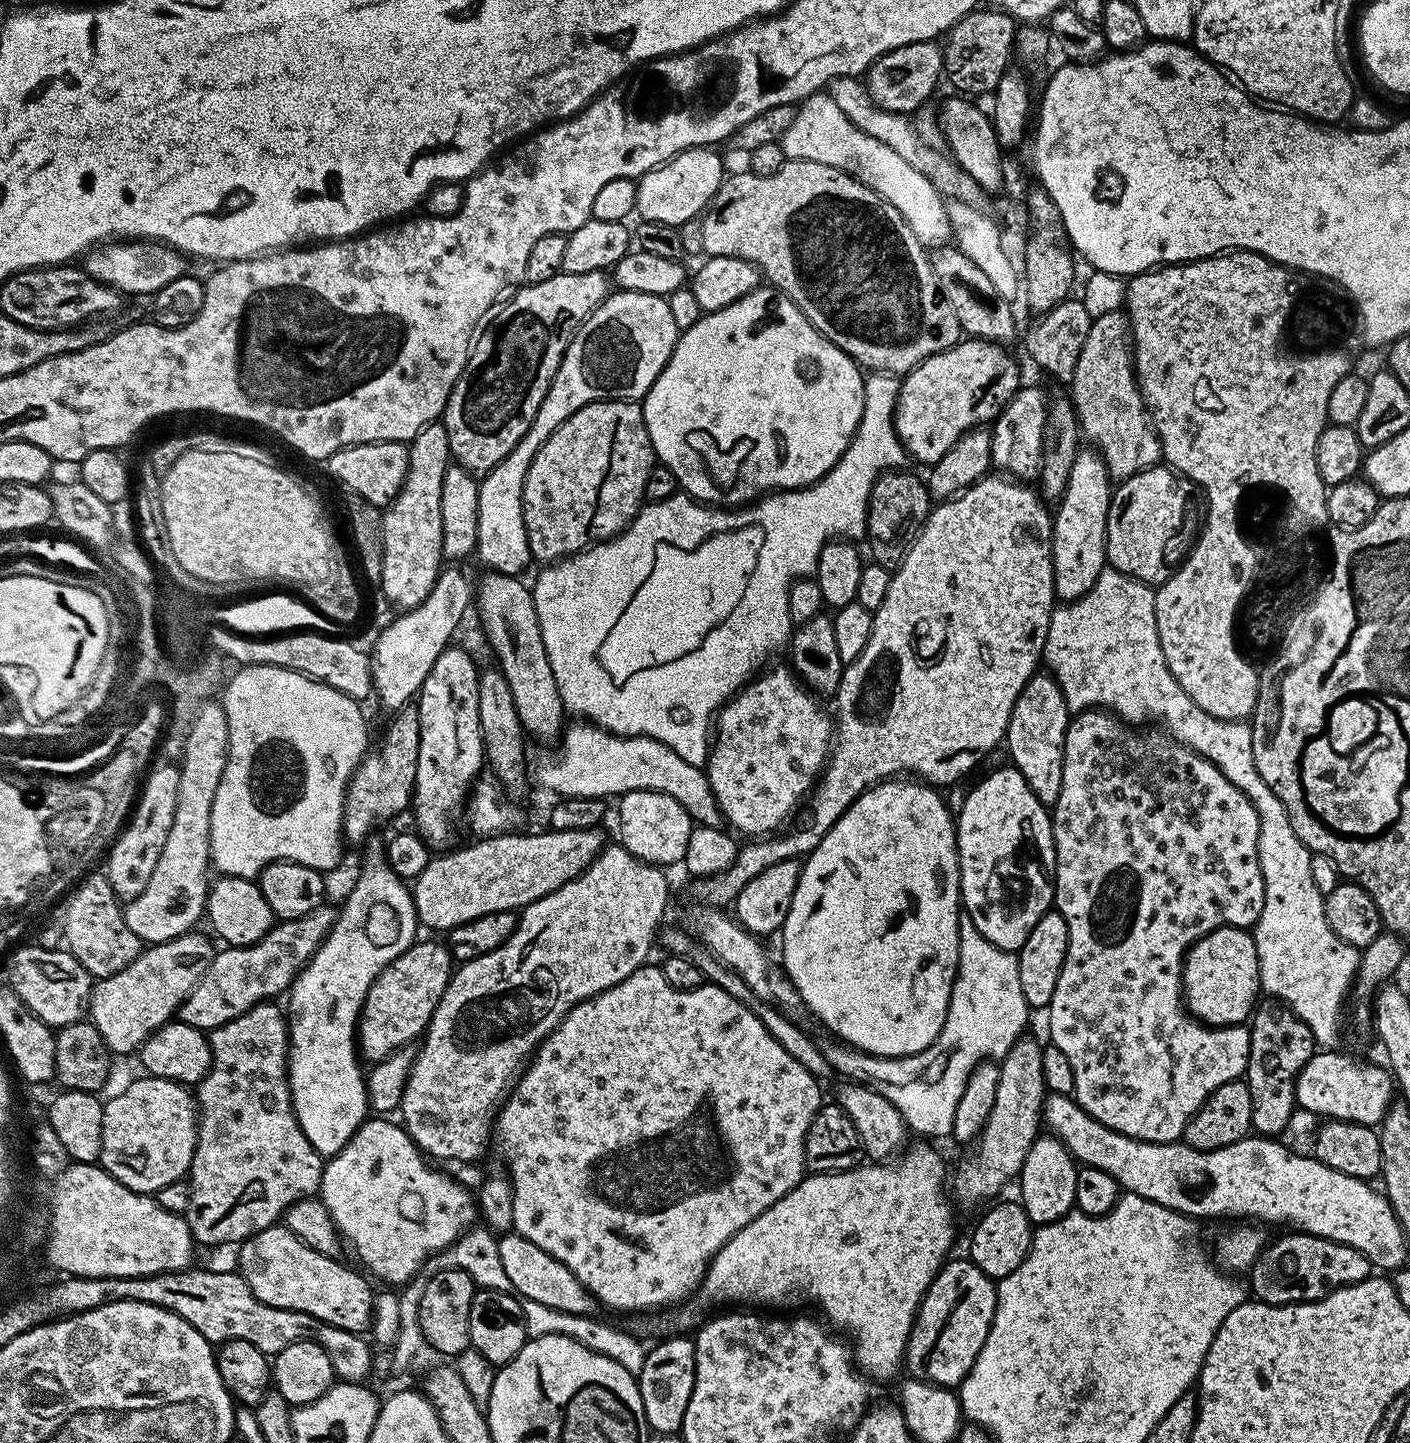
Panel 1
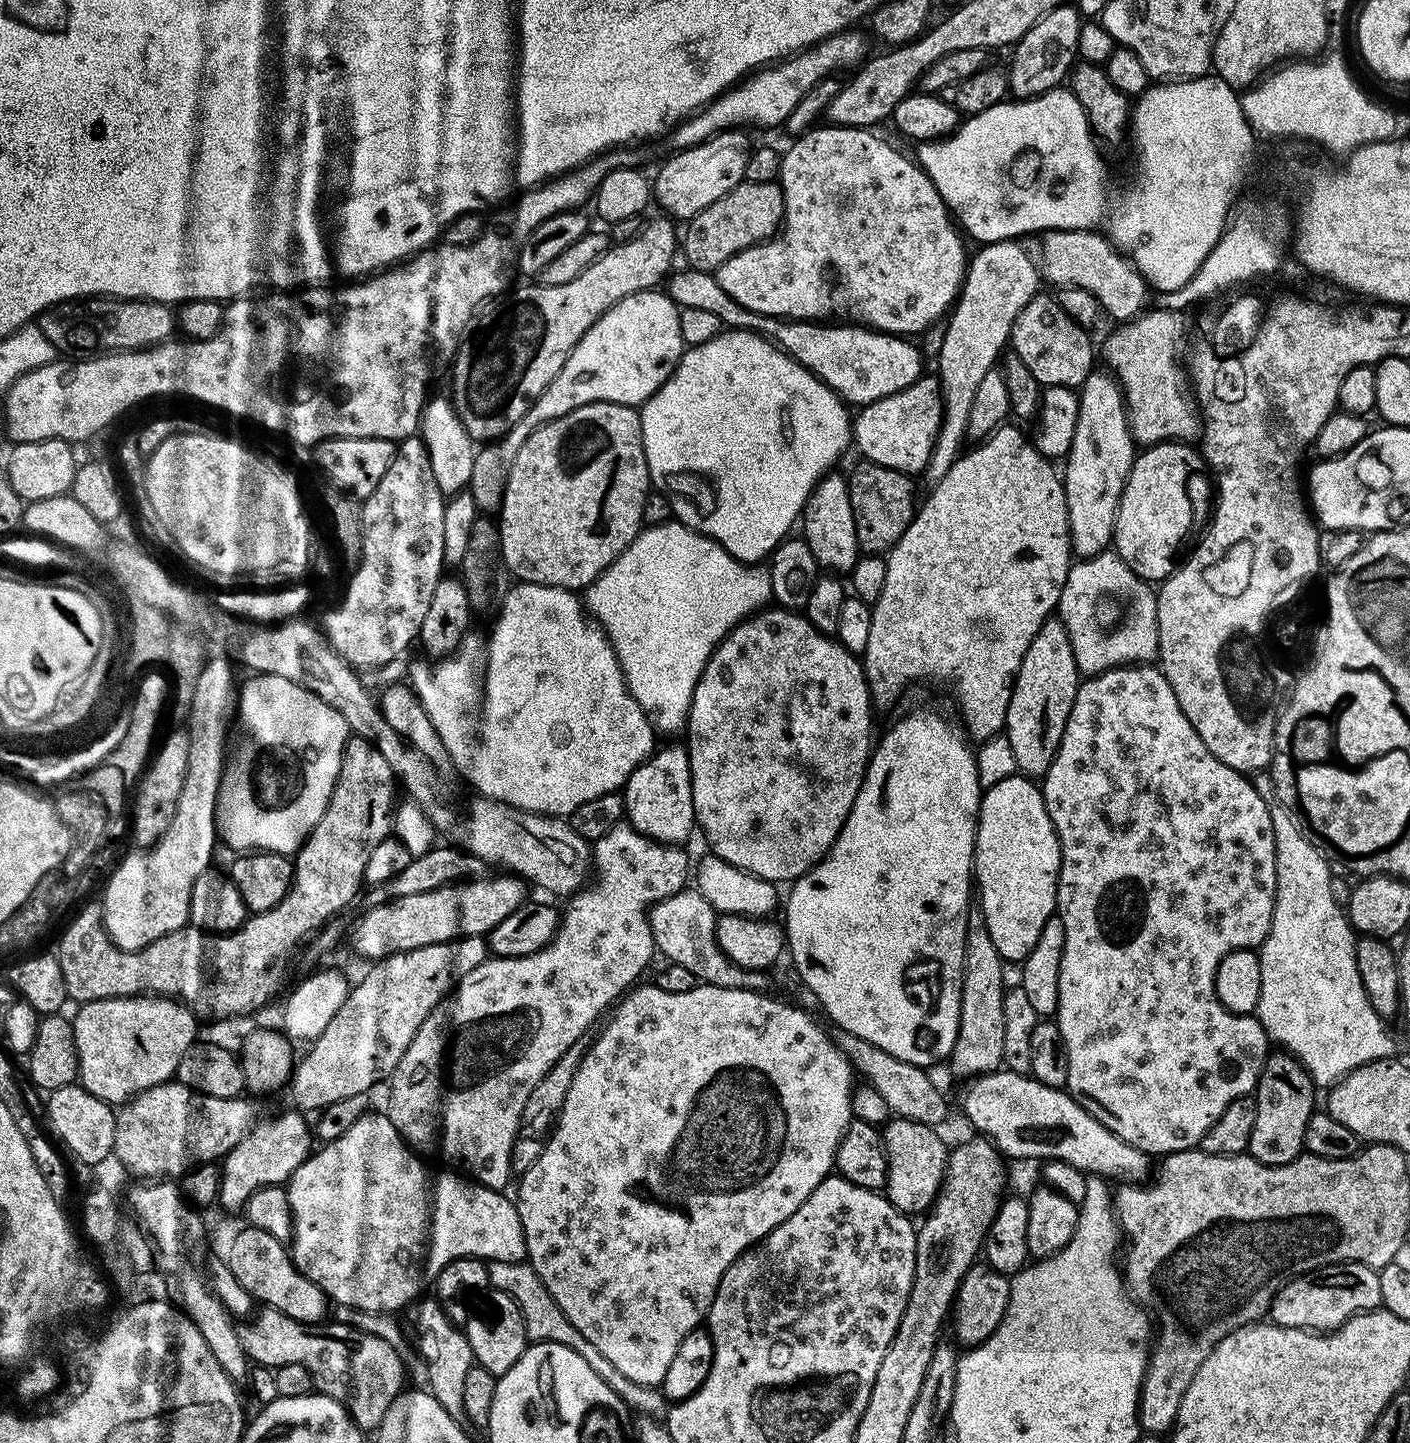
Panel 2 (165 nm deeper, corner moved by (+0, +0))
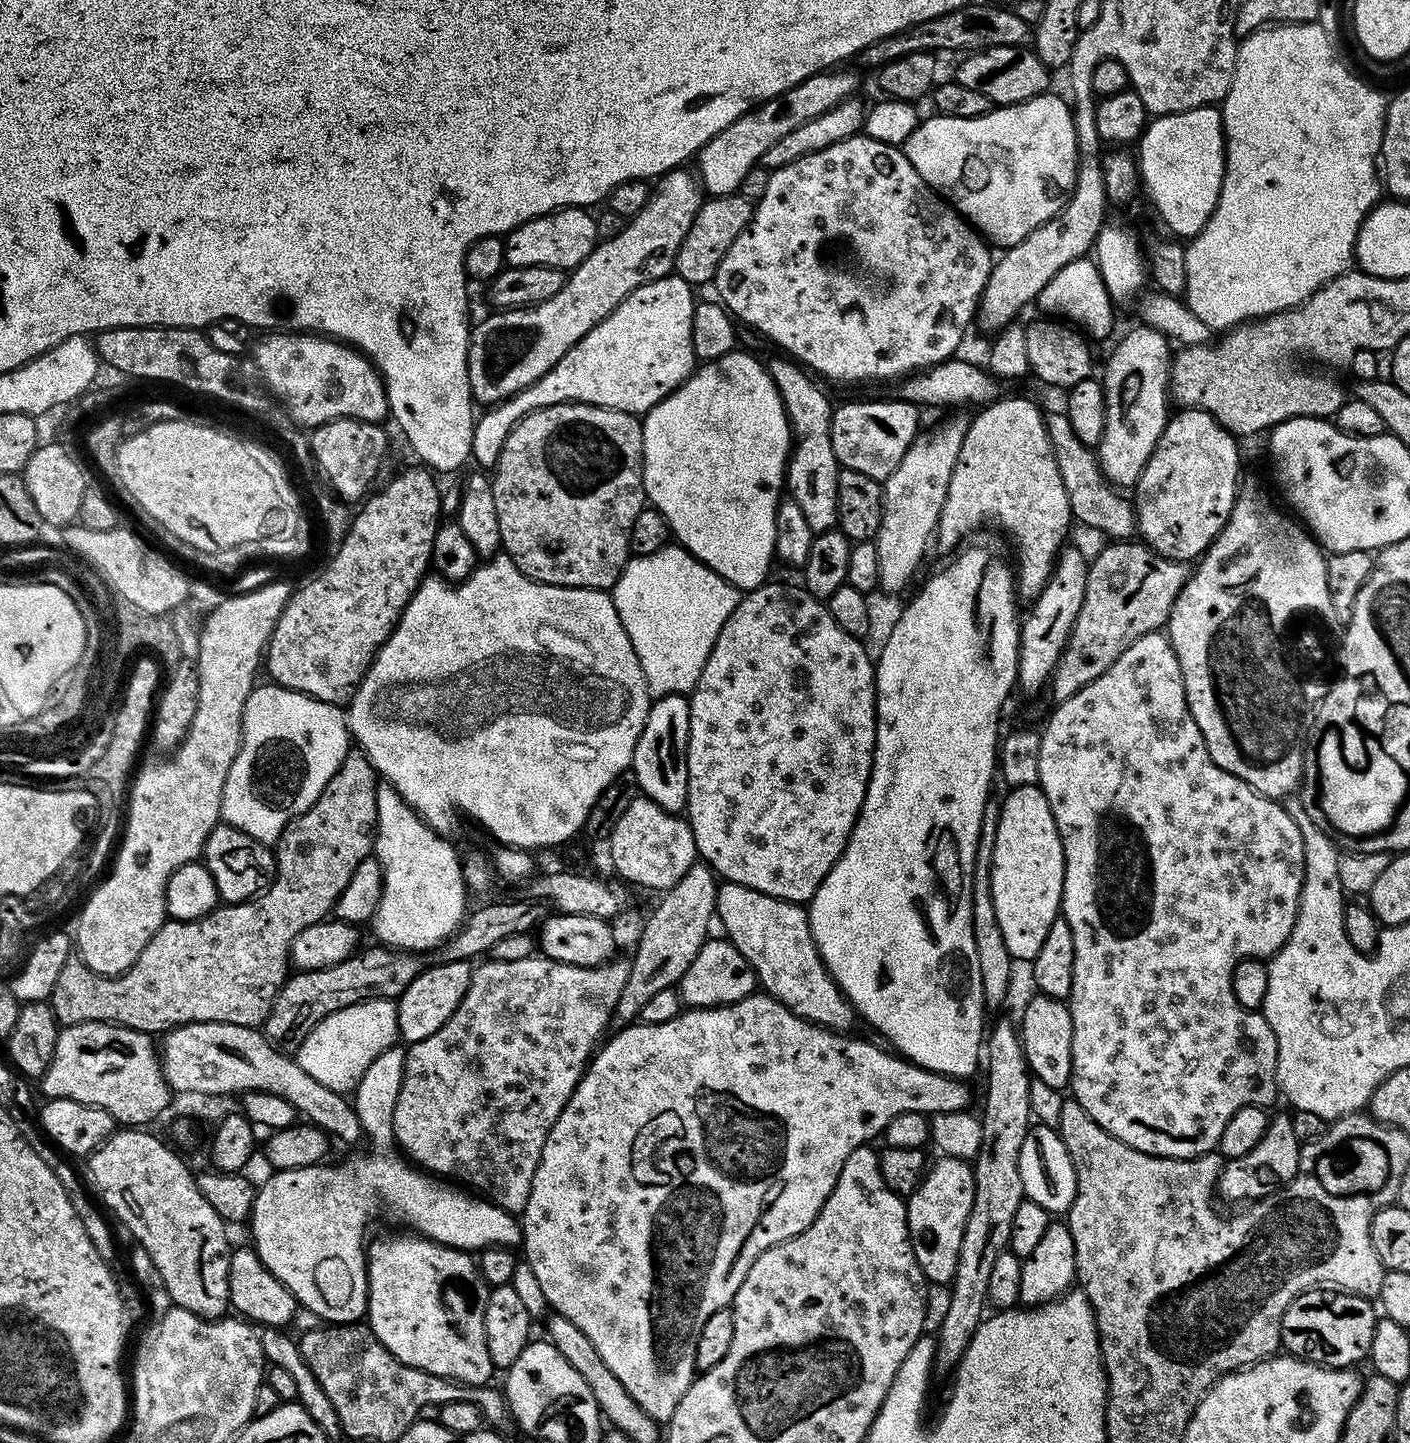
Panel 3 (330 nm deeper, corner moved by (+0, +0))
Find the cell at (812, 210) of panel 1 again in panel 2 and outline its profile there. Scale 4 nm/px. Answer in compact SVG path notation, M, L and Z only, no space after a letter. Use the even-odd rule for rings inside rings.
M750 182L734 186L730 194L722 194L718 202L706 206L697 216L687 221L685 230L682 232L682 256L685 256L687 267L697 268L700 272L715 273L716 269L722 266L734 254L738 254L743 248L751 244L760 244L764 240L771 240L773 236L781 231L784 222L784 195L776 182Z

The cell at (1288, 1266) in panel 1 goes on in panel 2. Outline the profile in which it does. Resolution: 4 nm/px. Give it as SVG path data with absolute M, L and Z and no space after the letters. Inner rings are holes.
M1346 1260L1342 1264L1328 1264L1315 1272L1306 1272L1288 1281L1272 1300L1271 1323L1283 1328L1304 1328L1307 1332L1333 1332L1351 1316L1371 1312L1381 1307L1382 1282L1375 1268Z

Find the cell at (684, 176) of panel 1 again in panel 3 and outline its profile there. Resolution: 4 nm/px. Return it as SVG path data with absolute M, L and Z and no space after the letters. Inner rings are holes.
M825 70L814 74L781 96L768 100L742 118L730 122L726 130L714 134L714 138L710 138L710 142L700 148L694 160L703 191L709 197L739 193L742 178L746 178L746 174L750 174L750 170L761 163L763 154L774 142L781 141L790 131L797 130L798 126L810 122L812 118L833 110L844 100L853 99L857 95L856 76L852 72L840 71L844 70Z

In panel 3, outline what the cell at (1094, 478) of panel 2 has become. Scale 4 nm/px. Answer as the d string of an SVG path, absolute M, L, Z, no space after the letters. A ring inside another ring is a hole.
M1132 328L1116 344L1104 364L1106 426L1098 445L1098 459L1104 477L1121 489L1131 489L1138 482L1162 430L1168 425L1173 345L1156 329Z

